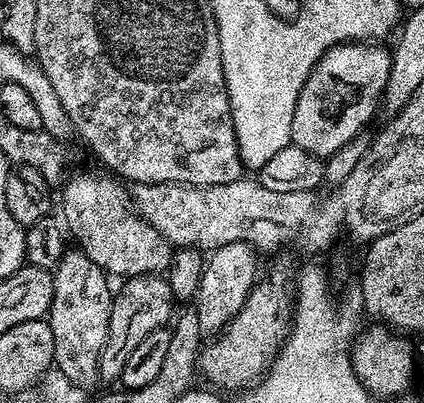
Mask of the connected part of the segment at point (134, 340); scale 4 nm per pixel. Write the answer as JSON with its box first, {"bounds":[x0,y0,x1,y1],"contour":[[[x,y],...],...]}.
{"bounds":[99,276,172,382],"contour":[[[162,276],[128,277],[120,285],[123,286],[117,289],[111,299],[109,331],[105,339],[105,347],[99,356],[99,376],[104,382],[111,381],[114,377],[115,380],[122,378],[125,363],[128,362],[131,352],[141,344],[141,339],[145,339],[149,331],[164,328],[172,320],[171,288]]]}

